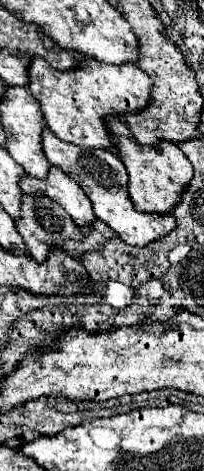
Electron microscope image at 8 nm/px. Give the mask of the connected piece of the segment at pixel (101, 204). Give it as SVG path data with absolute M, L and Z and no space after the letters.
M49 128L43 130L43 152L53 166L61 168L69 178L73 178L85 190L87 198L93 202L95 216L103 220L111 230L115 230L125 244L147 246L155 240L165 238L171 230L177 228L173 216L149 216L133 208L133 202L127 192L127 170L113 152L105 152L101 148L93 150L93 148L77 148L75 144L65 144L57 136L53 136Z

